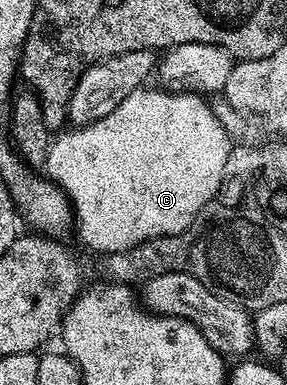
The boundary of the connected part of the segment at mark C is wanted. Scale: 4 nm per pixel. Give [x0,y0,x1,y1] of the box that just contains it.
[44,86,232,254]

